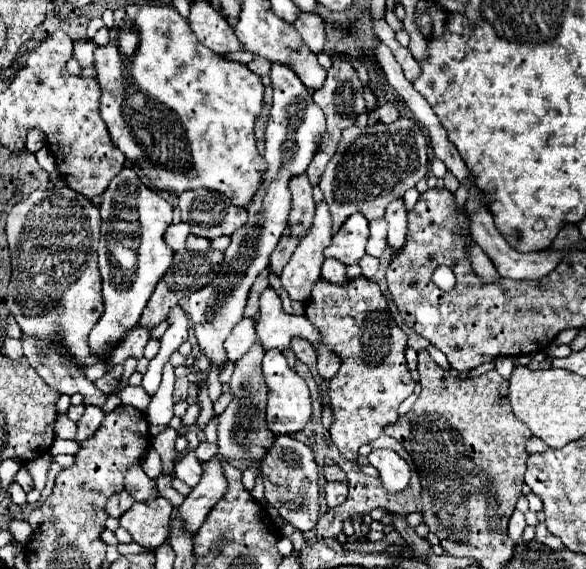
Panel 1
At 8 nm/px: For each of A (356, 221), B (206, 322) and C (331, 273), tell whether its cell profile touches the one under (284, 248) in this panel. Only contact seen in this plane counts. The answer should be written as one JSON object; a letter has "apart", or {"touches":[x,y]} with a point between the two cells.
{"A":"apart","B":{"touches":[272,251]},"C":"apart"}

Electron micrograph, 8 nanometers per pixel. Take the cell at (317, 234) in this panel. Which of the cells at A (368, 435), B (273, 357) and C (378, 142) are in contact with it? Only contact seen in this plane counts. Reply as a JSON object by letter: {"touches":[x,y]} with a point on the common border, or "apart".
{"A":{"touches":[311,288]},"B":"apart","C":{"touches":[330,215]}}

